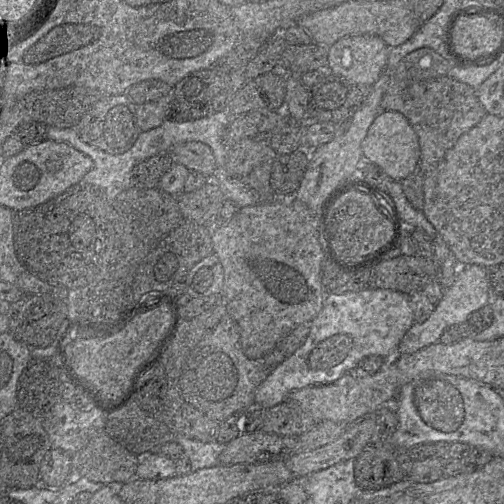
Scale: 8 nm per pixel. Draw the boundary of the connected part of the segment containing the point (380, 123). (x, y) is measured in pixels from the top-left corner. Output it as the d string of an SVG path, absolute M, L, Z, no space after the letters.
M398 110L383 111L362 142L364 160L378 165L390 178L402 181L419 169L420 144L408 118Z

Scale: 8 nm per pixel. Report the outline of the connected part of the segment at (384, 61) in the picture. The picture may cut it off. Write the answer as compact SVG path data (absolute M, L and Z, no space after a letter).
M372 34L350 35L328 48L328 67L332 74L357 84L374 85L388 69L392 48Z

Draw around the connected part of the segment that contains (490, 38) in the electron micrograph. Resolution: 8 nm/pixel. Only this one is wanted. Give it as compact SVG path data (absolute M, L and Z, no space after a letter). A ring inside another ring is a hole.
M461 17L453 31L453 47L459 55L474 58L495 49L501 36L501 27L488 17Z

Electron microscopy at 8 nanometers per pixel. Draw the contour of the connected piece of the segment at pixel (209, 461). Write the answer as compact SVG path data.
M176 435L175 442L181 445L183 453L191 460L194 470L220 465L220 454L226 446L218 441L201 442L183 435Z

